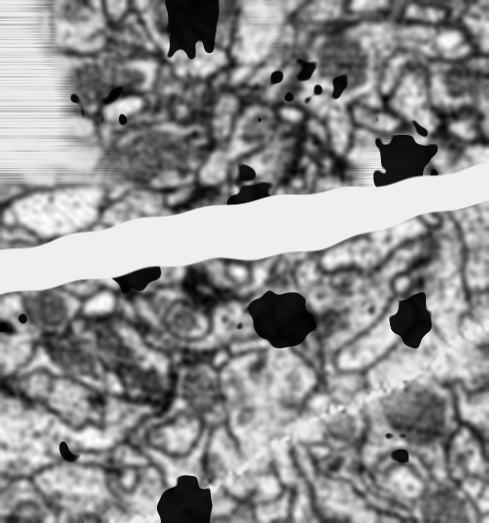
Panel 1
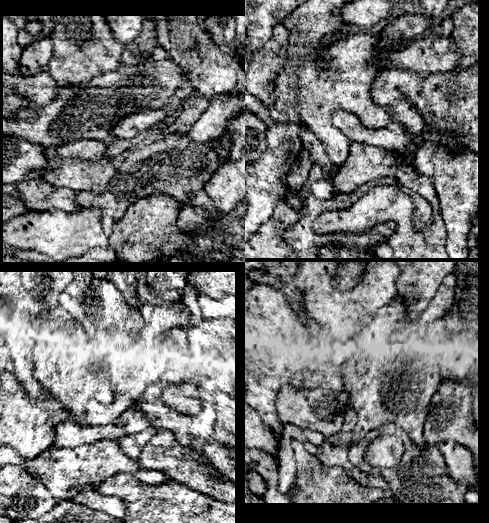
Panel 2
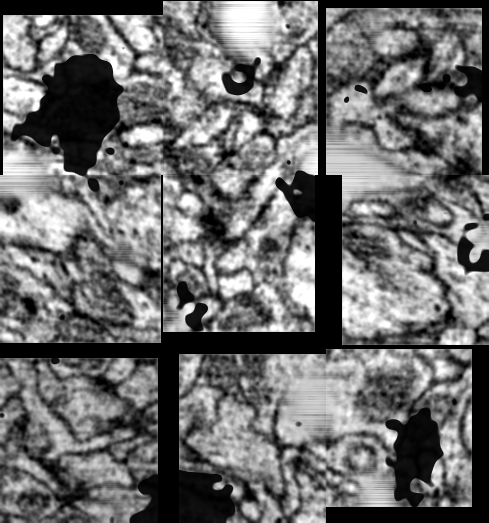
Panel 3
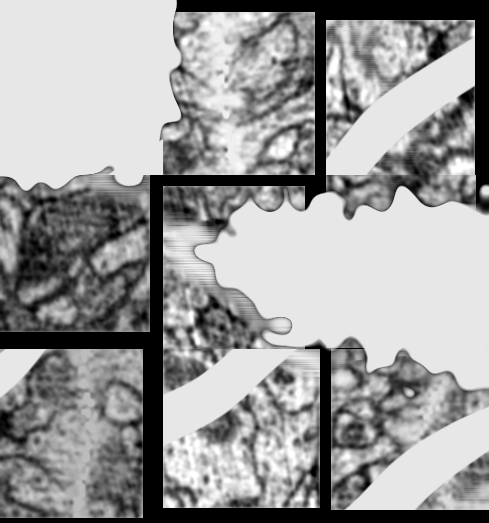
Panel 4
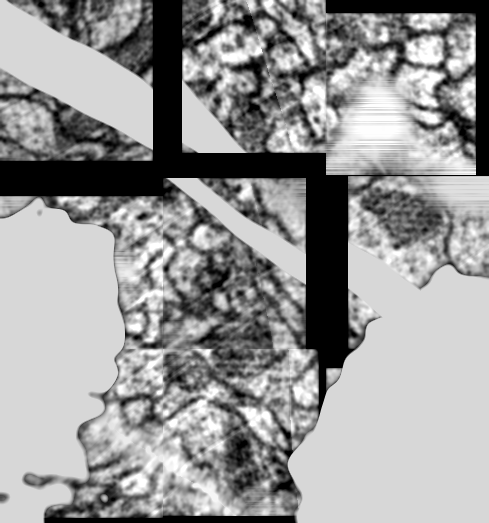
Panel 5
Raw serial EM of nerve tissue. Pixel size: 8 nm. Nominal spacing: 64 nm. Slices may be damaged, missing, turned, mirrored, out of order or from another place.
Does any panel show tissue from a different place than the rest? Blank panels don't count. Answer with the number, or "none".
none

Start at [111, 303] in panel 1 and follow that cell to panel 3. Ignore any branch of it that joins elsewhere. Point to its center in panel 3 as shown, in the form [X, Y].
[129, 273]

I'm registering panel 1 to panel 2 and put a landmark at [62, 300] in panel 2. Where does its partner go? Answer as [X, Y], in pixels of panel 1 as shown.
[70, 326]

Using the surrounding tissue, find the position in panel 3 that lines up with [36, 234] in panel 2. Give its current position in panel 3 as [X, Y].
[24, 214]

